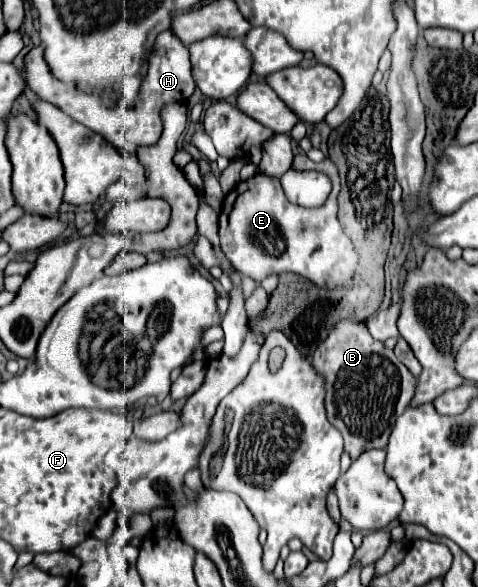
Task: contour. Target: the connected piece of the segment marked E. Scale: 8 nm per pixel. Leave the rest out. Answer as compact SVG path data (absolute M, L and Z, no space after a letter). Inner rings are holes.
M306 153L294 157L296 169L316 169L330 177L332 191L322 207L304 209L296 203L288 203L280 185L280 179L268 177L264 173L254 175L226 195L220 211L220 245L228 261L242 275L262 281L268 275L278 275L284 271L302 275L310 279L320 289L340 289L352 287L356 279L358 251L350 237L342 231L336 219L336 197L340 191L340 177L330 159L314 163ZM260 195L260 197L258 197Z

